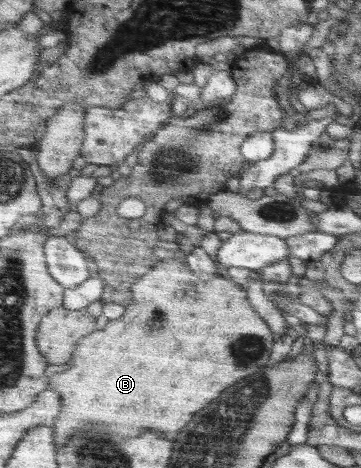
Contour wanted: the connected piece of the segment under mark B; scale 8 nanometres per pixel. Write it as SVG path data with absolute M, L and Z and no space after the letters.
M175 254L175 257L163 259L159 261L159 264L155 265L155 268L151 269L151 272L144 273L143 276L136 280L135 284L132 284L132 301L125 307L124 313L116 319L110 320L104 330L96 330L91 335L84 338L77 346L77 350L74 355L71 356L71 367L65 371L51 376L51 388L61 394L61 412L53 424L53 430L55 430L55 444L61 446L65 444L75 432L81 432L81 430L89 430L89 428L95 428L95 422L97 424L105 424L105 426L117 426L115 428L109 428L113 434L119 434L119 436L137 436L143 432L143 428L153 428L153 430L159 430L163 432L161 436L165 438L175 438L177 432L193 418L193 414L197 410L201 410L207 402L211 402L213 398L217 398L227 386L235 384L237 380L249 376L249 374L255 374L259 368L266 367L270 364L269 357L274 346L273 334L267 326L267 323L255 312L253 305L248 301L246 286L236 285L228 276L225 276L223 272L218 272L216 276L209 280L201 280L196 277L196 274L190 269L190 266Z

